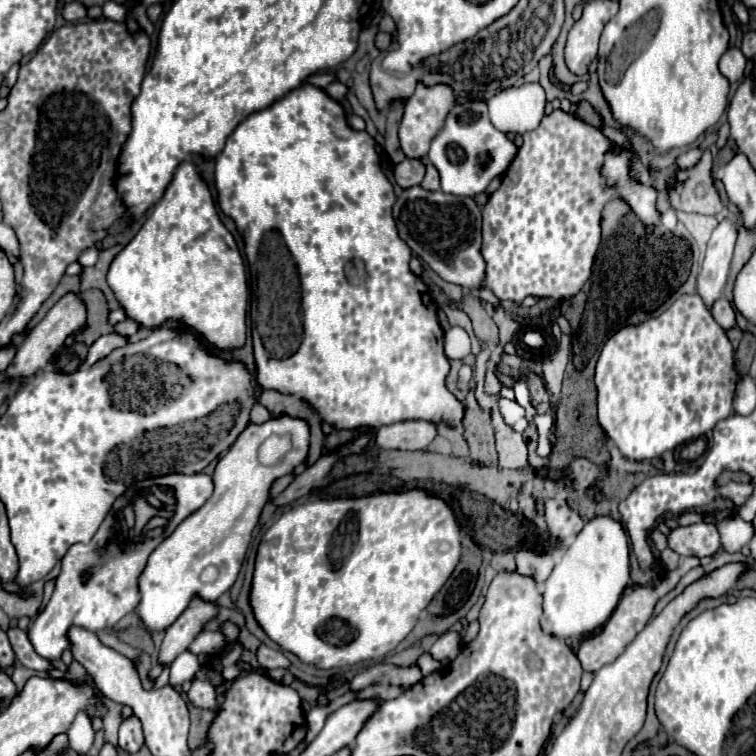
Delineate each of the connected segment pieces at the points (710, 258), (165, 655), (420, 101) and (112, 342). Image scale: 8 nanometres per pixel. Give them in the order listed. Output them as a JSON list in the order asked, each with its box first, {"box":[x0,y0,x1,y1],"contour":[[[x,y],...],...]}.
[{"box":[698,220,738,310],"contour":[[[722,220],[712,232],[712,238],[708,242],[706,258],[698,276],[698,294],[708,310],[722,296],[728,270],[730,270],[736,236],[738,236],[738,228],[734,226],[734,222]]]},{"box":[158,604,216,666],"contour":[[[196,604],[196,608],[188,608],[188,612],[184,612],[184,616],[180,616],[180,620],[176,620],[176,624],[166,630],[158,654],[158,664],[170,666],[174,658],[192,644],[196,634],[202,630],[202,624],[216,618],[216,614],[216,604]]]},{"box":[400,84,454,158],"contour":[[[436,84],[436,88],[416,88],[416,92],[406,100],[404,104],[404,116],[400,122],[400,146],[406,158],[424,158],[428,154],[432,138],[440,132],[444,126],[444,120],[448,112],[454,106],[452,88],[444,88],[444,84]]]},{"box":[86,334,128,364],"contour":[[[106,334],[106,336],[100,336],[90,348],[88,348],[88,354],[86,354],[86,364],[94,364],[96,360],[108,356],[108,352],[124,346],[128,340],[124,336],[118,336],[118,334]]]}]

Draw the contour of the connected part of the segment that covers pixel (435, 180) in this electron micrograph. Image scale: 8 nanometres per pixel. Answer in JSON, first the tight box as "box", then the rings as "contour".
{"box":[420,164,440,190],"contour":[[[428,164],[426,166],[426,176],[424,176],[424,180],[422,180],[422,184],[420,184],[424,190],[440,190],[440,178],[438,178],[438,172],[436,172],[436,168],[432,166],[432,164]]]}

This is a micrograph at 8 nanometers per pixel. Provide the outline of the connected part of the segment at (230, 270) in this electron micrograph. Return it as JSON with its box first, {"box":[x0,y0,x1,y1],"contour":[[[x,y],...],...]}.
{"box":[108,162,250,350],"contour":[[[180,162],[174,176],[146,218],[134,240],[114,258],[108,270],[108,286],[112,288],[118,304],[124,308],[126,318],[140,324],[140,328],[156,328],[166,320],[178,320],[193,330],[216,350],[242,348],[247,334],[247,312],[250,290],[244,260],[226,226],[220,222],[212,194],[200,180],[194,164]]]}

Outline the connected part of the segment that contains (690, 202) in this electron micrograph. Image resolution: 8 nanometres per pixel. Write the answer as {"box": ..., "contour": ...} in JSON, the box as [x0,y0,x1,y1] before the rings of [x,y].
{"box":[670,150,724,214],"contour":[[[706,150],[694,168],[678,170],[670,182],[670,204],[674,210],[698,214],[718,214],[724,210],[710,176],[710,168],[712,154]]]}

